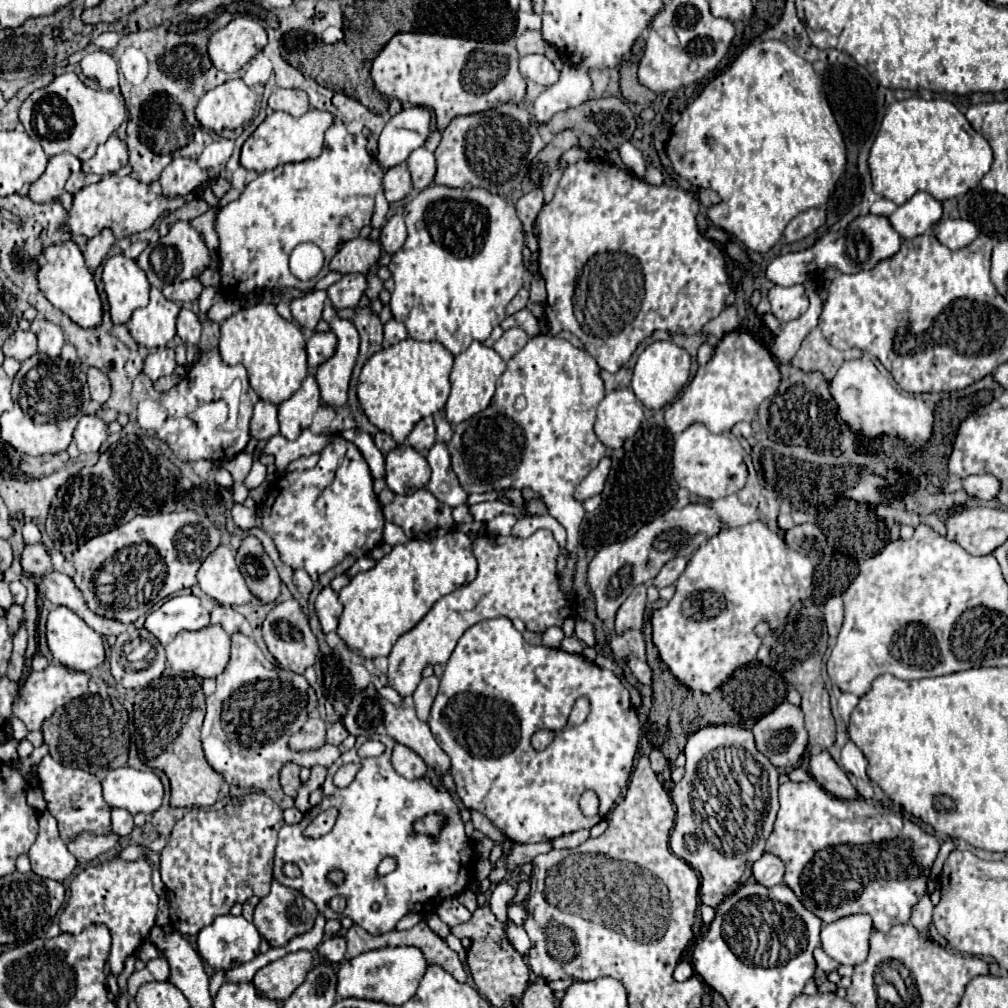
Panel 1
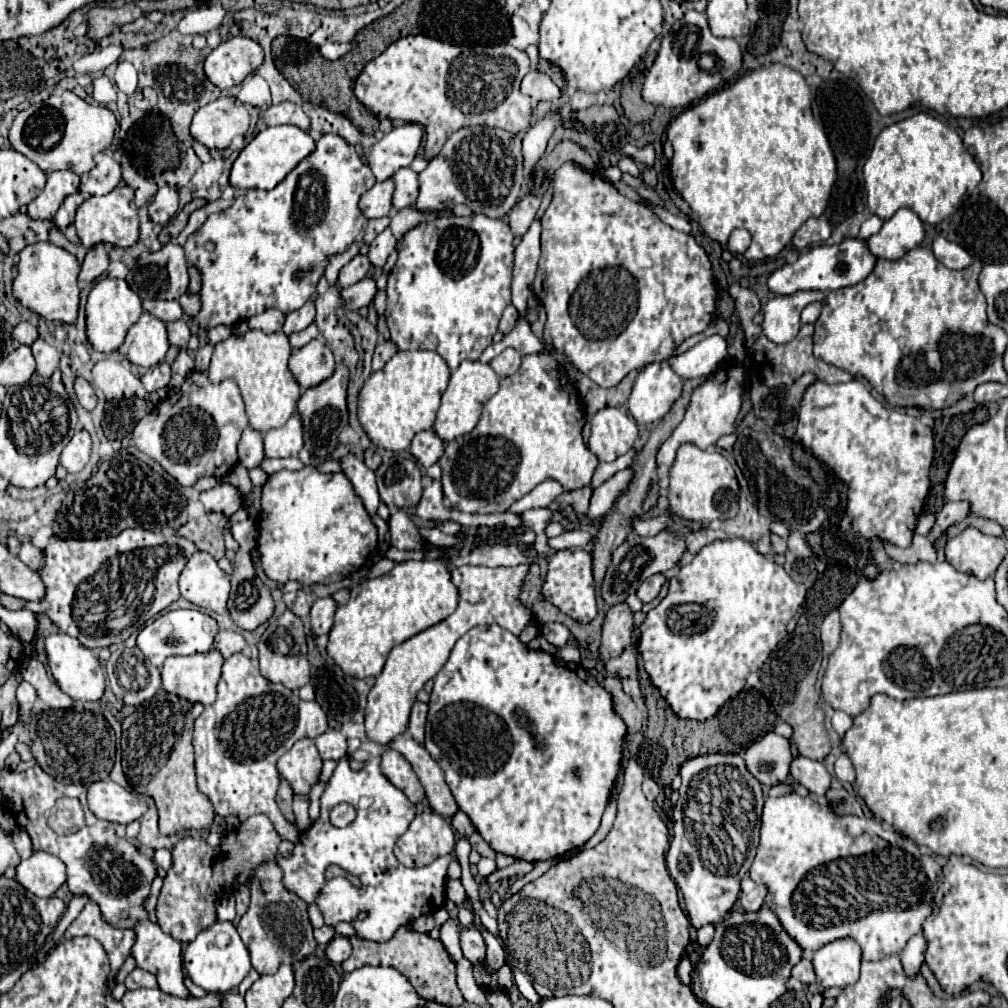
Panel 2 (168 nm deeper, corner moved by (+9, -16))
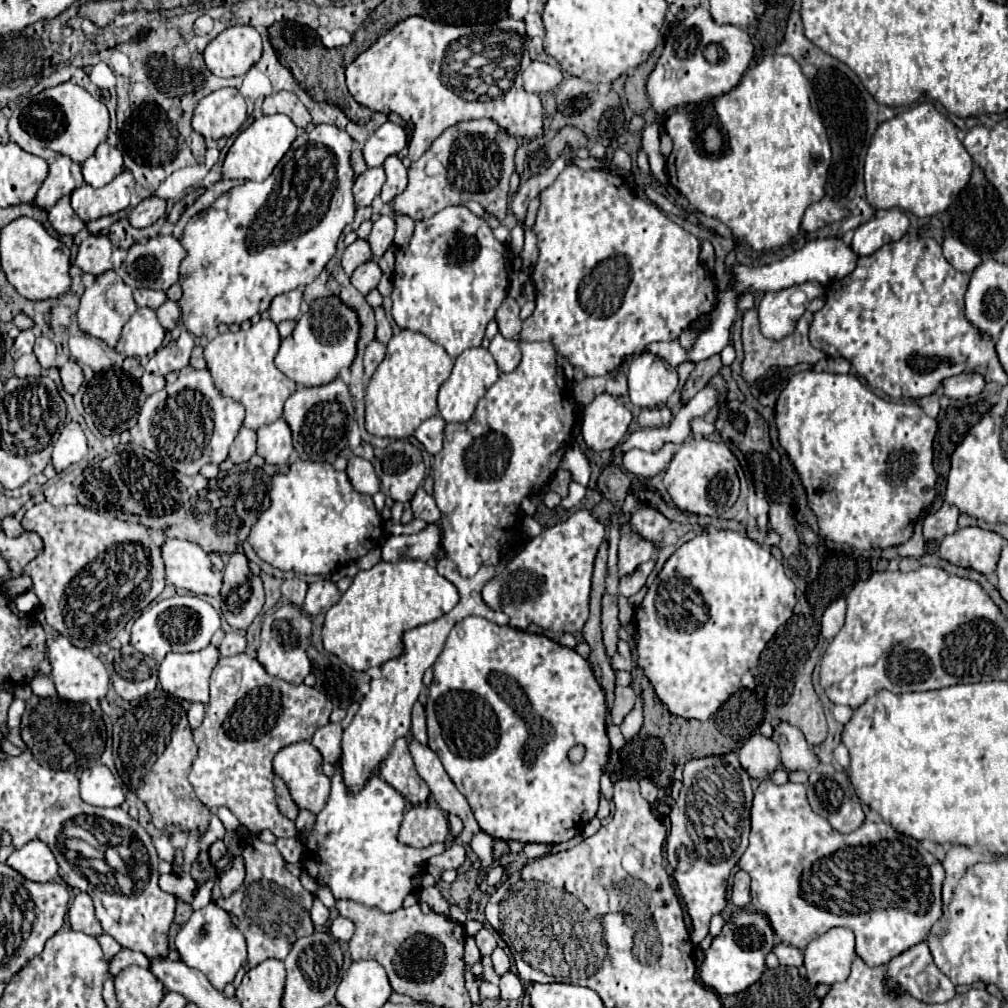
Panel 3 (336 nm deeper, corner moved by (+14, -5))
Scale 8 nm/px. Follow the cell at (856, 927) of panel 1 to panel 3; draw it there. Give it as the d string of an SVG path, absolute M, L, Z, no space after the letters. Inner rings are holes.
M836 927L814 939L804 949L804 967L810 985L844 981L854 957L854 933L850 929Z

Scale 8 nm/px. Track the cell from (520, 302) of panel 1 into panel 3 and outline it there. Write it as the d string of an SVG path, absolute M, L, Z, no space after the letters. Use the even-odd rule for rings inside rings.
M506 297L506 299L502 301L502 305L500 305L500 309L496 311L498 329L500 329L500 333L502 333L504 337L508 337L508 339L516 339L516 335L520 333L522 321L520 321L518 313L520 313L520 305L518 305L514 299L510 299L510 297Z

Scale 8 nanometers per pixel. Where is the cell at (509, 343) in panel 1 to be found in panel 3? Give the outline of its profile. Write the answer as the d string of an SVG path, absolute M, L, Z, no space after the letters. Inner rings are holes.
M500 333L490 341L488 351L490 351L492 357L496 359L500 371L504 371L504 373L514 371L516 365L520 363L520 349L518 349L518 345L516 345L512 339L502 337Z

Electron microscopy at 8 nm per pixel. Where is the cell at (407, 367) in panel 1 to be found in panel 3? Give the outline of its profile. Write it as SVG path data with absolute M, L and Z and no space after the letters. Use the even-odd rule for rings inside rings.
M408 329L396 333L388 343L384 361L366 387L366 431L376 437L408 439L422 421L438 415L436 395L452 365L448 353L426 335Z

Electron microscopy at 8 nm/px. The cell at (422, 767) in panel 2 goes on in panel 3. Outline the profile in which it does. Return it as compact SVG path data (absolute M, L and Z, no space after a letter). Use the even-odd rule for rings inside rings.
M414 739L408 741L408 747L410 747L410 753L412 753L412 759L416 763L416 771L418 775L428 783L430 787L430 793L434 797L434 801L438 803L438 807L444 811L444 813L450 813L450 815L458 815L464 823L464 831L460 833L460 841L464 845L470 843L472 835L480 829L472 811L470 811L470 805L466 801L466 797L456 789L456 785L452 783L452 779L448 777L448 773L444 771L438 755L428 747L428 745L422 745Z

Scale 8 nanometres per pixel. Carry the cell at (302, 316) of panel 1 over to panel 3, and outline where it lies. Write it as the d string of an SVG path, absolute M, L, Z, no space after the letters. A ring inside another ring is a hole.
M294 289L290 293L282 293L278 295L268 313L270 313L270 319L274 323L280 323L280 321L286 321L286 319L298 319L300 315L300 303L302 303L302 291L300 289Z

